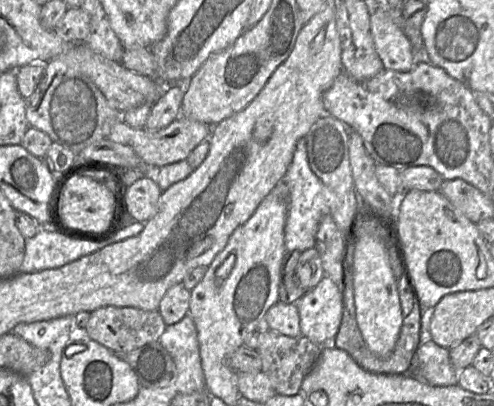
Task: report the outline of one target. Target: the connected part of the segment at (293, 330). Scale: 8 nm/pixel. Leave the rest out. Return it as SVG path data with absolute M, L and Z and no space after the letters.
M277 301L265 314L264 327L289 337L302 335L297 303Z

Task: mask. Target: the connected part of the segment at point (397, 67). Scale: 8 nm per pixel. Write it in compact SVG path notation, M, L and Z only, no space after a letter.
M372 5L370 30L384 70L408 72L414 67L412 46L399 24L386 11Z

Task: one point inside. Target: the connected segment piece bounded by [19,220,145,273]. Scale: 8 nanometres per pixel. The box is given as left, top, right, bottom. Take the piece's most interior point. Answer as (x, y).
(48, 249)

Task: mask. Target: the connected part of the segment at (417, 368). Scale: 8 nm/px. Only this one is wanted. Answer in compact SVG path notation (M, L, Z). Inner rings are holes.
M431 339L417 347L409 374L420 377L431 385L449 386L458 384L459 371L451 364L449 348L442 347Z

